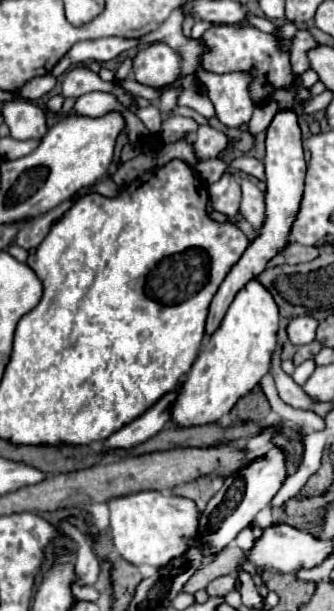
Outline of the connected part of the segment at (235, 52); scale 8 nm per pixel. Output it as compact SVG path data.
M212 25L202 39L210 47L204 55L202 65L214 73L230 73L230 71L248 71L252 75L250 95L254 101L262 101L266 95L276 89L289 88L294 84L294 76L288 65L288 55L278 49L278 39L270 33L262 33L256 27L248 25Z

